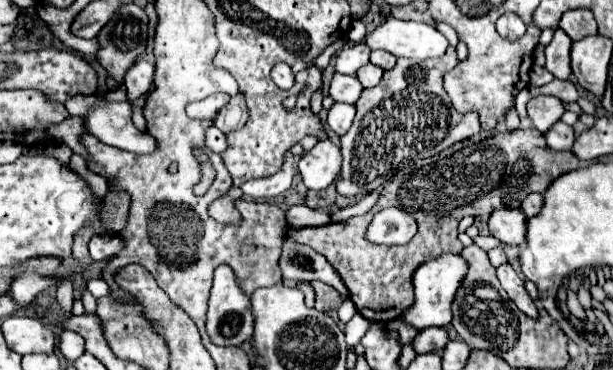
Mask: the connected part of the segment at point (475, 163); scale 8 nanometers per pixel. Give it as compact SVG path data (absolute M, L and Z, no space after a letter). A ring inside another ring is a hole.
M518 129L512 133L498 133L482 143L460 149L458 153L422 167L410 175L394 177L380 193L376 205L362 217L352 217L342 223L328 223L322 227L288 229L294 241L310 245L322 253L338 271L350 291L350 299L362 317L374 321L392 321L402 315L402 309L414 299L410 275L418 263L460 251L458 221L464 215L492 213L494 207L518 209L526 197L526 187L544 193L556 177L584 167L584 163L570 151L550 151L546 139L536 129ZM384 207L404 207L418 221L418 233L410 243L398 247L370 245L364 241L364 231L376 211Z

